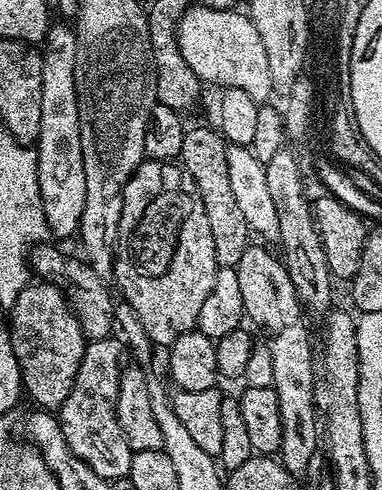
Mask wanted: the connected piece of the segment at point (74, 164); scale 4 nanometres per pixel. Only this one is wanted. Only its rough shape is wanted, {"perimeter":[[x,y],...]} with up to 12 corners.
{"perimeter":[[77,40],[41,43],[41,132],[34,147],[52,239],[85,212]]}

